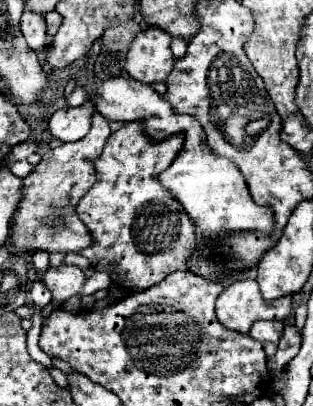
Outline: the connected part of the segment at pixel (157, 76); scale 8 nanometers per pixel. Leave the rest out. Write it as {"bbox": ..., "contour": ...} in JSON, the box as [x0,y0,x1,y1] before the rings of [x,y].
{"bbox":[126,26,174,84],"contour":[[[148,26],[142,30],[126,58],[126,72],[140,82],[152,84],[152,82],[164,82],[174,66],[174,56],[170,50],[172,36],[166,30],[158,30],[154,26]]]}

